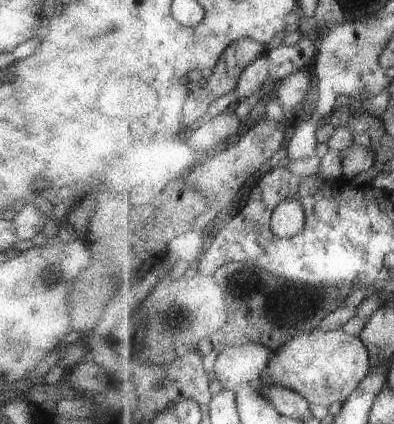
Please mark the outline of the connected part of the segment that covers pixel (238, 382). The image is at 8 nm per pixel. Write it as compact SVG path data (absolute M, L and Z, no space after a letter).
M256 343L231 345L218 357L213 375L224 384L225 388L238 393L244 385L256 382L260 375L264 374L272 355L274 355L273 349Z

